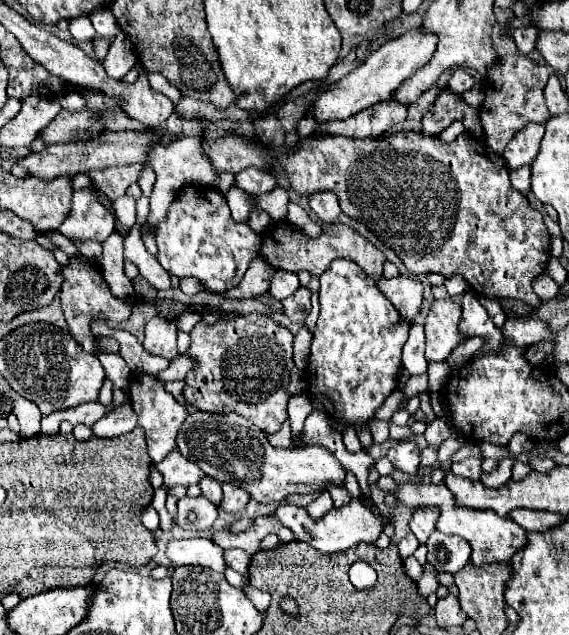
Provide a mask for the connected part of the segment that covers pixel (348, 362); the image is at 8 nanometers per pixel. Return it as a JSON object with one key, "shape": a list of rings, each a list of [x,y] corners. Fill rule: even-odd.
{"shape":[[[333,260],[319,280],[321,314],[306,370],[309,396],[317,398],[319,406],[339,422],[365,424],[397,386],[402,348],[411,324],[379,292],[375,280],[351,260]],[[383,352],[393,354],[393,360],[383,360]]]}

